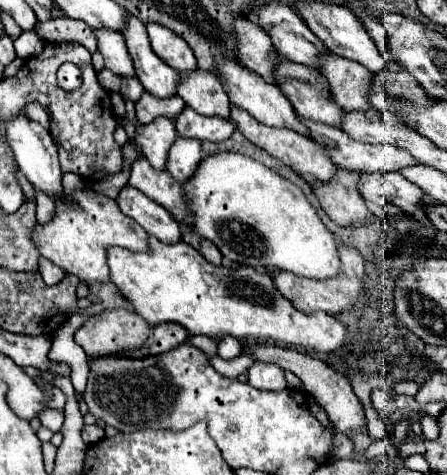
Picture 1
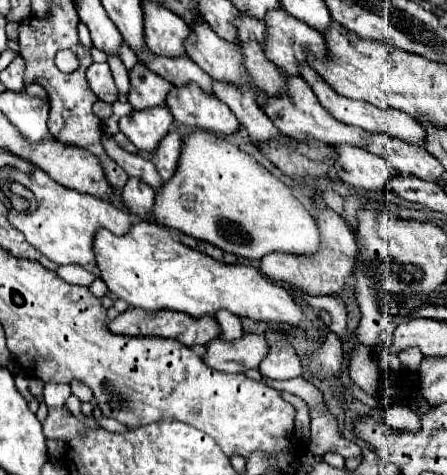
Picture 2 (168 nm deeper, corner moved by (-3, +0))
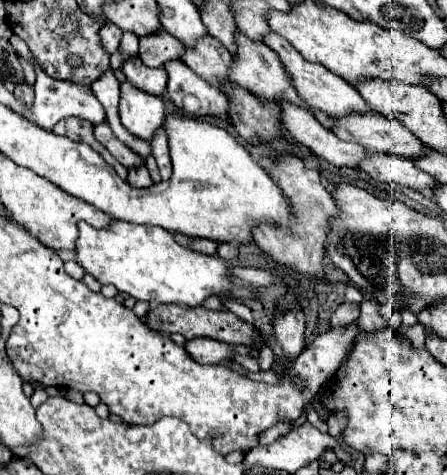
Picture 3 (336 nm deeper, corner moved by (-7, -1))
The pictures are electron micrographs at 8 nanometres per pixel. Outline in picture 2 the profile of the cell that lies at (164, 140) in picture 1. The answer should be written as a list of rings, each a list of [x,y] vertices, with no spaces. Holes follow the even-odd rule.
[[[158,106],[156,110],[142,110],[132,112],[130,116],[120,118],[118,126],[120,132],[128,136],[128,140],[140,148],[154,152],[160,144],[160,140],[172,130],[172,114],[166,106]]]

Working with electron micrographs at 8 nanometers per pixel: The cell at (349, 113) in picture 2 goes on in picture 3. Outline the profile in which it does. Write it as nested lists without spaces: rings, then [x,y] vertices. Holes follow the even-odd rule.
[[[268,33],[264,37],[264,43],[280,57],[280,63],[284,65],[286,69],[286,75],[288,79],[292,81],[292,85],[296,87],[296,93],[300,93],[300,99],[310,107],[310,109],[316,109],[316,111],[324,111],[332,117],[344,117],[344,115],[350,115],[350,113],[366,113],[366,111],[372,111],[368,107],[368,103],[364,103],[364,99],[360,97],[360,93],[350,85],[346,83],[344,79],[340,79],[338,75],[332,75],[332,71],[328,71],[324,65],[320,63],[308,63],[288,41],[284,41],[280,35],[276,33]]]

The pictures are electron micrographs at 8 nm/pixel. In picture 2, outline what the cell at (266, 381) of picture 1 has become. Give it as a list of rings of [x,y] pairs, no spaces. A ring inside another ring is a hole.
[[[268,330],[264,336],[268,342],[272,342],[272,352],[260,364],[262,376],[270,380],[290,380],[302,376],[300,360],[296,358],[296,352],[288,338],[276,330]]]

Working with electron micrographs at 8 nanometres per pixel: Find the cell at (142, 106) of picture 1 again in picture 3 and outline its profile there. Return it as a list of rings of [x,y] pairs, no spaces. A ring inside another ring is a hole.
[[[132,55],[128,59],[124,59],[122,65],[122,73],[126,75],[126,79],[140,87],[142,91],[148,91],[152,95],[162,95],[162,91],[166,89],[166,71],[160,69],[152,69],[152,67],[144,67],[144,63],[140,61],[138,55]]]

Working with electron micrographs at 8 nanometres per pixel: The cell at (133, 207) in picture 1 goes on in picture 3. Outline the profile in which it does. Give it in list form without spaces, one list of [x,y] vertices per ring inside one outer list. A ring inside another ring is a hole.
[[[146,165],[128,169],[128,183],[130,183],[132,187],[138,187],[138,189],[142,189],[142,187],[150,187],[150,185],[152,185],[152,179],[150,179],[150,175],[148,175]]]

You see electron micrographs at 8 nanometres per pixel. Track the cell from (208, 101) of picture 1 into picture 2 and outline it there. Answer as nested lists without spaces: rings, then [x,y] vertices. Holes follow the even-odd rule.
[[[152,54],[152,66],[148,68],[172,82],[174,86],[198,84],[202,92],[212,94],[214,78],[208,72],[204,72],[198,64],[194,64],[190,58],[160,58]]]

